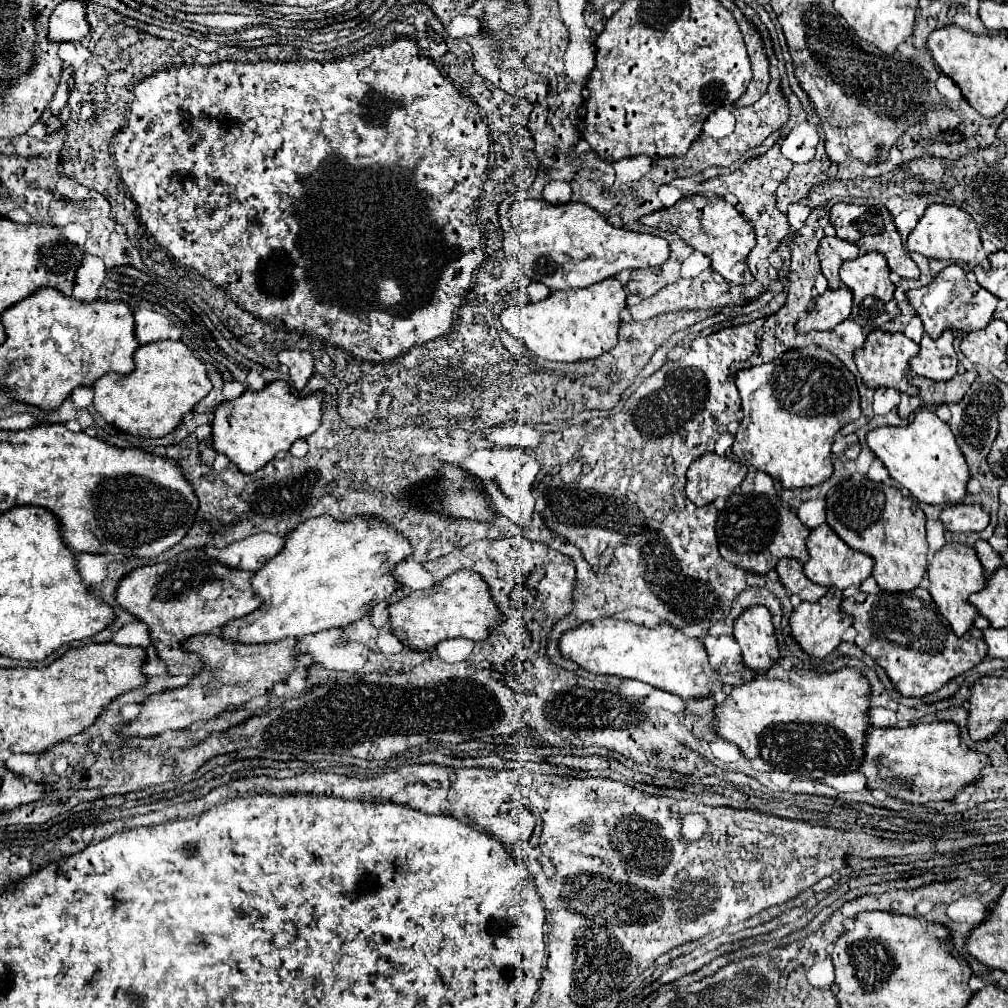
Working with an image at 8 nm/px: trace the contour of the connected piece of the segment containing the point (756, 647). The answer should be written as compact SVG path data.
M763 605L745 609L745 613L733 621L733 637L741 647L743 663L757 673L767 671L779 659L771 613L767 613Z

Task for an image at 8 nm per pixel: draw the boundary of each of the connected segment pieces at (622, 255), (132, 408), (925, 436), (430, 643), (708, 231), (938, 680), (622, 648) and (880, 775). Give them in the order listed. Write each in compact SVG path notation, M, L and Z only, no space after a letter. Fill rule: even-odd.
M515 201L509 209L509 247L523 263L523 273L531 281L547 285L551 291L583 289L615 277L623 269L645 269L663 265L669 259L669 245L663 237L617 229L603 215L583 203L551 205L547 201Z
M155 341L141 345L135 355L135 371L129 375L103 375L95 381L93 391L93 407L97 413L111 425L119 427L125 433L139 437L165 437L169 435L183 419L187 411L195 407L199 399L203 399L211 391L211 381L207 377L207 369L201 361L193 357L193 353L181 341Z
M921 409L905 427L877 427L867 435L867 445L885 463L891 479L909 489L919 503L929 505L957 505L967 497L967 483L971 479L969 465L957 447L949 425L933 411Z
M459 569L431 589L413 591L407 597L389 605L389 627L395 637L403 641L405 647L415 651L427 651L435 647L441 639L465 637L471 641L481 641L489 633L489 627L499 621L499 611L489 595L487 583L473 571Z
M691 195L683 197L675 203L675 207L655 211L641 219L643 225L657 227L663 231L677 233L685 243L689 243L695 251L705 253L711 259L711 267L729 281L739 285L749 285L753 281L751 271L747 269L747 255L755 247L755 233L751 223L743 219L743 215L729 205L721 197L705 197L705 195Z
M917 587L905 593L889 593L879 591L873 597L865 595L863 601L873 607L873 621L861 623L861 629L871 629L869 645L863 645L863 653L873 657L893 681L897 693L907 697L923 697L927 693L937 691L951 677L961 675L963 671L973 669L985 655L987 643L983 639L983 631L973 627L967 635L957 637L949 625L949 621L939 613L935 601L929 591ZM875 597L877 597L877 613L875 613Z
M595 619L565 631L559 639L559 653L591 673L637 679L681 699L703 699L723 689L717 669L707 659L703 641L685 637L671 625L651 629L621 619Z
M919 723L891 729L871 727L859 771L867 779L869 789L883 789L889 797L923 805L929 801L951 801L957 791L979 777L985 765L989 765L987 755L961 747L959 727L953 723Z

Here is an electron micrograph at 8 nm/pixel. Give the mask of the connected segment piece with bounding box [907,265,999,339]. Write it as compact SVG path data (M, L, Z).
M951 265L951 267L943 269L937 275L937 279L949 281L953 285L953 301L923 301L923 291L925 291L923 287L913 289L913 291L907 293L907 299L909 299L911 307L915 309L915 313L923 321L925 333L931 339L937 339L945 329L957 329L957 331L969 333L969 331L977 331L977 329L983 329L985 325L989 325L989 321L993 317L993 311L995 311L995 307L999 303L999 299L993 293L983 289L977 281L971 281L967 277L967 273L959 265Z

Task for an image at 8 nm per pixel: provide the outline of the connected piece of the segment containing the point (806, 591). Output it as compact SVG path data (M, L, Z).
M781 559L775 567L775 571L781 577L781 583L787 587L789 593L797 595L801 601L819 601L829 587L817 585L813 581L809 581L803 573L803 563L795 561L795 559Z

